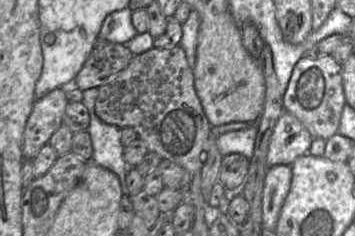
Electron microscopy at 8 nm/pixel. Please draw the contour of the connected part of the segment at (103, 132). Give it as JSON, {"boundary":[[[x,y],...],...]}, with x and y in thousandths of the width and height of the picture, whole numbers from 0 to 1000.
{"boundary":[[[276,369],[234,386],[231,436],[254,492],[245,555],[259,602],[259,686],[324,733],[338,767],[346,826],[361,822],[352,754],[363,712],[346,674],[349,619],[338,593],[332,534],[290,517],[268,479],[268,428]]]}

